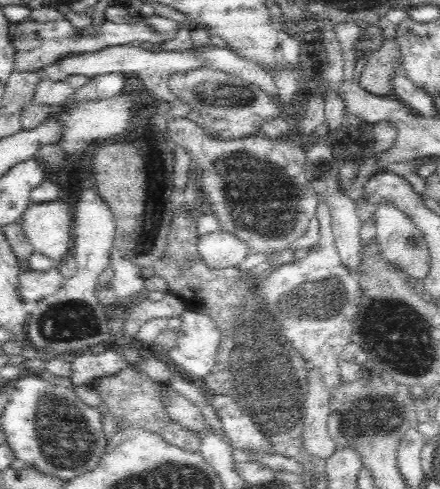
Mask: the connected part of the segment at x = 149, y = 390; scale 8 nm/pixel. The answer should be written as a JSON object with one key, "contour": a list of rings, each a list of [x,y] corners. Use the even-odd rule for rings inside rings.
{"contour":[[[128,366],[114,374],[114,376],[102,376],[94,380],[92,384],[96,387],[105,412],[112,412],[116,420],[116,428],[140,427],[147,431],[160,435],[168,444],[187,450],[191,453],[198,453],[200,446],[199,432],[192,432],[182,428],[174,422],[166,412],[161,399],[160,383],[148,378],[138,367]]]}

